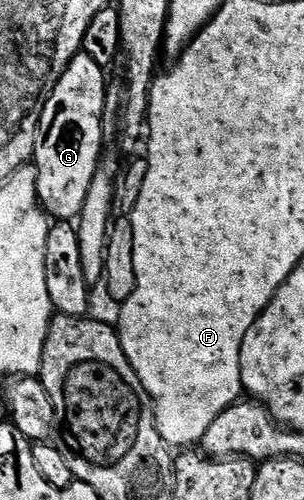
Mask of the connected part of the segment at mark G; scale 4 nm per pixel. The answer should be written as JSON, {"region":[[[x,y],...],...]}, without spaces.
{"region":[[[79,53],[69,68],[65,68],[61,80],[57,80],[57,88],[53,88],[43,109],[44,115],[55,114],[55,119],[39,139],[33,165],[37,172],[39,201],[55,220],[78,219],[85,196],[89,196],[89,184],[93,184],[93,176],[105,154],[103,114],[107,110],[109,79],[103,75],[103,70],[94,53]]]}

